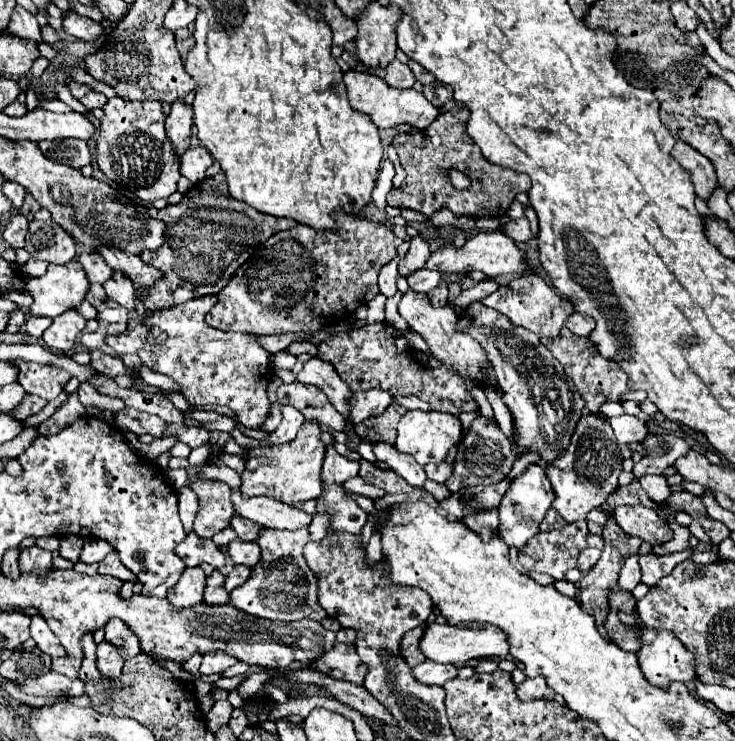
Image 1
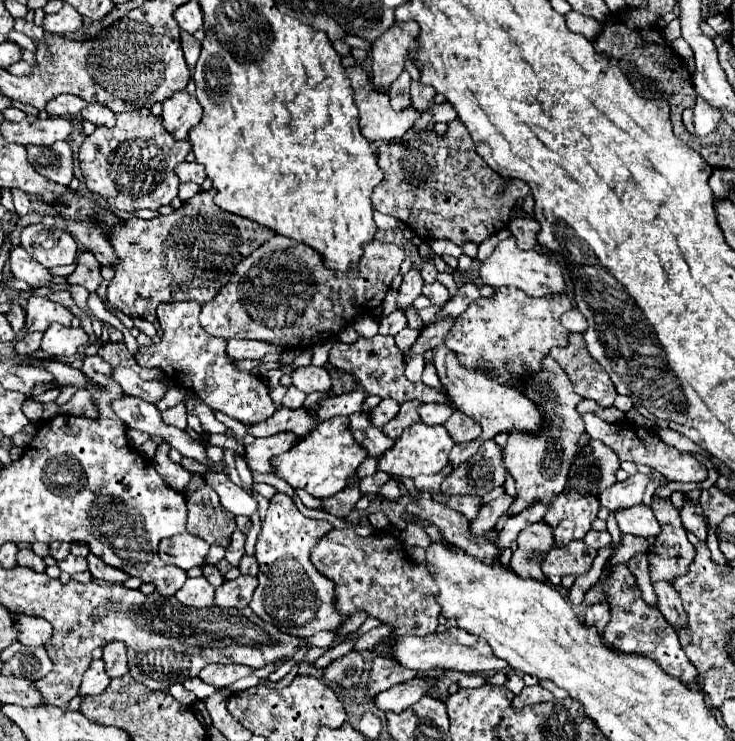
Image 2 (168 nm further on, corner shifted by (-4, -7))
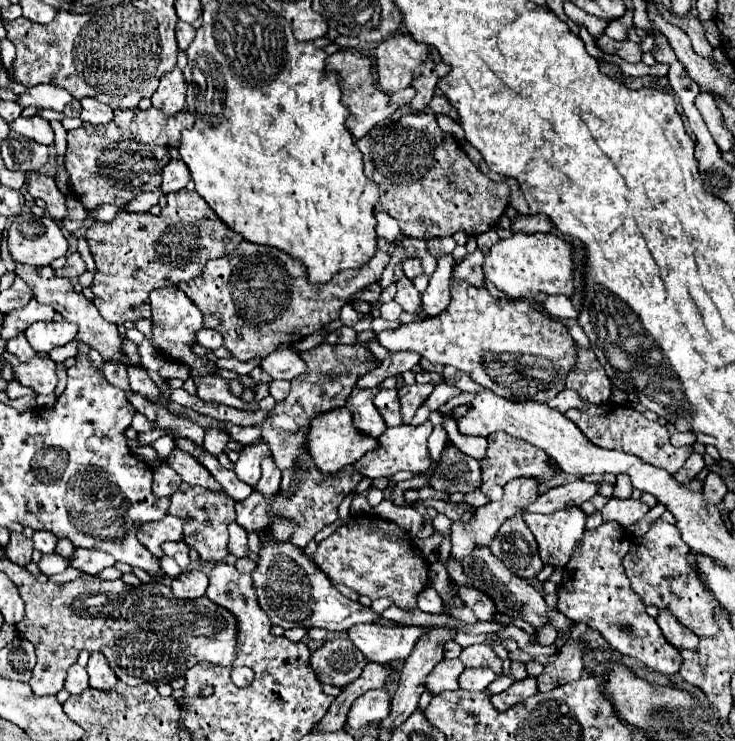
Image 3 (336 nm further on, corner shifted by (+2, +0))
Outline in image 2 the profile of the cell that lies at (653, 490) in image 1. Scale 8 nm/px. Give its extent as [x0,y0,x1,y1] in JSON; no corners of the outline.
[647,497,695,583]

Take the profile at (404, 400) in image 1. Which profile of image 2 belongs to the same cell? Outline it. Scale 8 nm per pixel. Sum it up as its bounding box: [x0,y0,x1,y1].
[421,403,453,425]

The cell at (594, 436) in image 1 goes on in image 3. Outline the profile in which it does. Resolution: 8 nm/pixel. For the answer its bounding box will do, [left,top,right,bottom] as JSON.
[523,506,587,568]

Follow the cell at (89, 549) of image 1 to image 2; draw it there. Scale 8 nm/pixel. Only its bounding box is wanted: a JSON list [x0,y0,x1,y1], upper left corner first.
[57,555,87,575]

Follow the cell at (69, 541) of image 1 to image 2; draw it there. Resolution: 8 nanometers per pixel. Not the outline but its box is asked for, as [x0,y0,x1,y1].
[49,541,69,561]

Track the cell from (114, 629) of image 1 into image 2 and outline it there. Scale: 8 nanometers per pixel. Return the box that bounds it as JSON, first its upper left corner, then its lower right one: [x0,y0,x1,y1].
[103,641,129,677]

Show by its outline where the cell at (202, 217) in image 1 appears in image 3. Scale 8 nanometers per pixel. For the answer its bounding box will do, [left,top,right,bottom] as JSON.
[85,188,241,324]

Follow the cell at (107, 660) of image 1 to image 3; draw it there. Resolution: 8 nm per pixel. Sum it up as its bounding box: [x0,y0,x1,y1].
[65,664,89,694]

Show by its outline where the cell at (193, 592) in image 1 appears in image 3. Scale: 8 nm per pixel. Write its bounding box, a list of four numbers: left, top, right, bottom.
[171,570,209,600]

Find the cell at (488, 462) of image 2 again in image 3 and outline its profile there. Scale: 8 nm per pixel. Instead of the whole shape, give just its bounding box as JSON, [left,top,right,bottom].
[431,446,481,492]

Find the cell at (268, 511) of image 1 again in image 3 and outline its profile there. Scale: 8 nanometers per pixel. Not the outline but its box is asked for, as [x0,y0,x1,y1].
[167,448,223,494]

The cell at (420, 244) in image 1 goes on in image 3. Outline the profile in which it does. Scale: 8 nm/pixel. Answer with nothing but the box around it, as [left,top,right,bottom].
[395,278,421,312]

